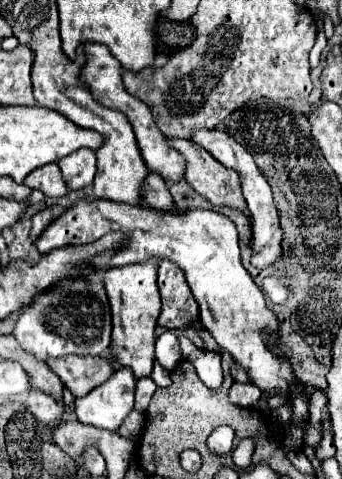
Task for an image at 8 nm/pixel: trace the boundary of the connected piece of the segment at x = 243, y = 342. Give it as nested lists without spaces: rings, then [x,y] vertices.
[[[78,200],[72,208],[64,210],[54,222],[46,226],[46,230],[38,236],[34,246],[38,248],[40,254],[48,254],[54,248],[62,248],[68,244],[80,244],[80,242],[94,242],[100,236],[112,232],[122,232],[126,238],[130,238],[128,248],[122,252],[106,252],[98,258],[94,258],[94,268],[96,270],[108,270],[114,266],[126,266],[126,264],[138,264],[138,262],[148,262],[150,258],[160,260],[170,260],[178,264],[178,268],[184,272],[186,282],[198,302],[200,308],[200,320],[204,328],[214,336],[214,340],[228,350],[234,360],[244,366],[252,378],[252,384],[256,384],[260,390],[280,390],[282,396],[290,396],[290,382],[294,380],[294,374],[290,370],[290,364],[286,358],[278,358],[272,354],[270,348],[274,348],[274,342],[278,342],[278,320],[276,316],[266,308],[264,296],[260,288],[254,284],[252,276],[246,272],[246,268],[240,262],[240,248],[238,248],[238,232],[232,220],[226,216],[214,212],[214,210],[156,210],[152,206],[142,206],[142,204],[122,204],[122,202],[112,202],[112,200]]]

